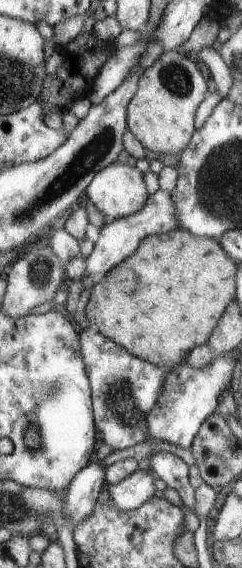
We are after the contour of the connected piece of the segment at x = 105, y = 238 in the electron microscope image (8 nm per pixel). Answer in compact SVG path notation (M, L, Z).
M158 189L149 197L146 204L138 213L108 221L101 229L98 241L86 261L85 276L106 274L114 269L120 262L126 260L136 252L143 240L147 237L167 233L178 228L179 220L176 219L176 206L171 193Z

